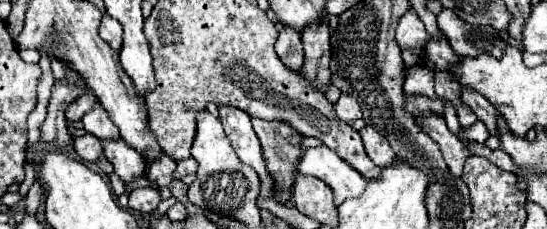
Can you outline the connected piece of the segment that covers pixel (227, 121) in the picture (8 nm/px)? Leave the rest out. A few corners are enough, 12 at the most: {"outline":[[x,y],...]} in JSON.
{"outline":[[218,106],[238,158],[258,172],[260,198],[272,198],[274,180],[266,172],[260,140],[250,116]]}

